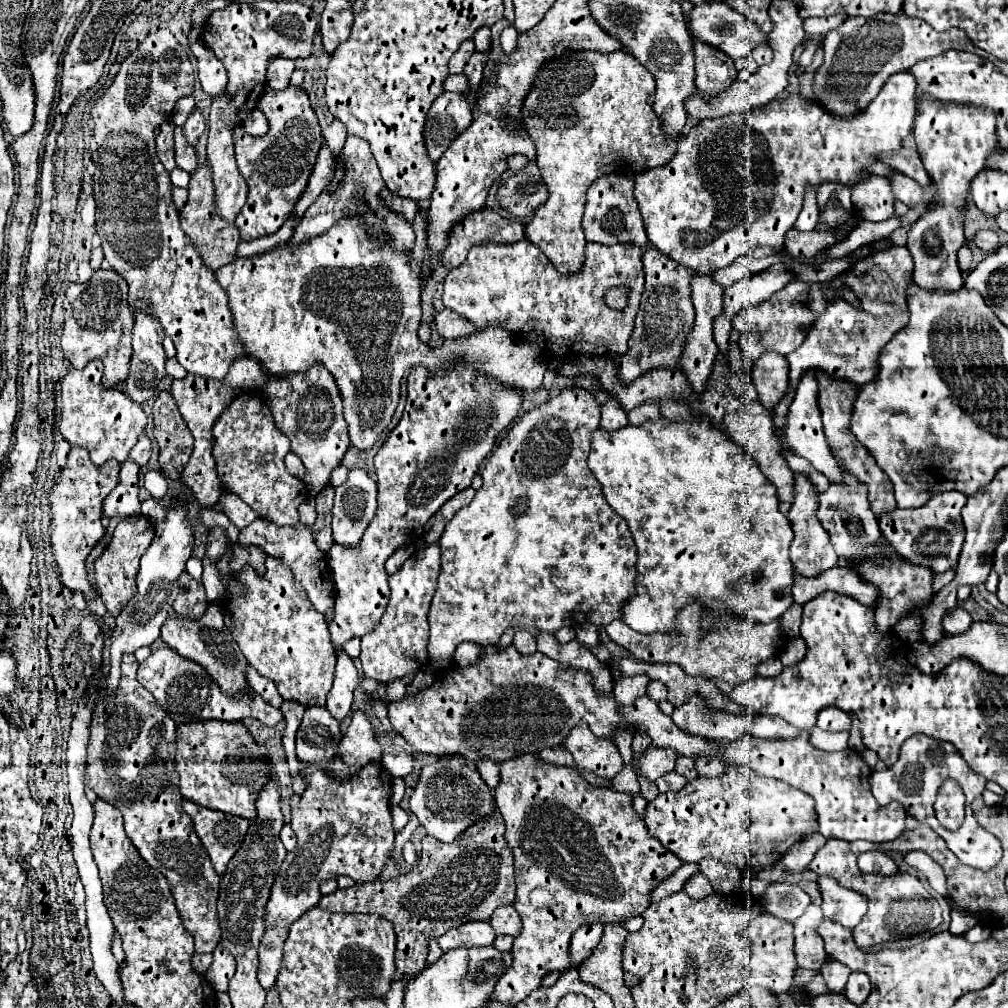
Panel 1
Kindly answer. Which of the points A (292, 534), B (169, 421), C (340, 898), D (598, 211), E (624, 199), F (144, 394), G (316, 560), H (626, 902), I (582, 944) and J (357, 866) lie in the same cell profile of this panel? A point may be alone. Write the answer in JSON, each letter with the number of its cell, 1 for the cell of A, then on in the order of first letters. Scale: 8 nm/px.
{"A":1,"B":2,"C":3,"D":4,"E":4,"F":5,"G":1,"H":6,"I":7,"J":8}

